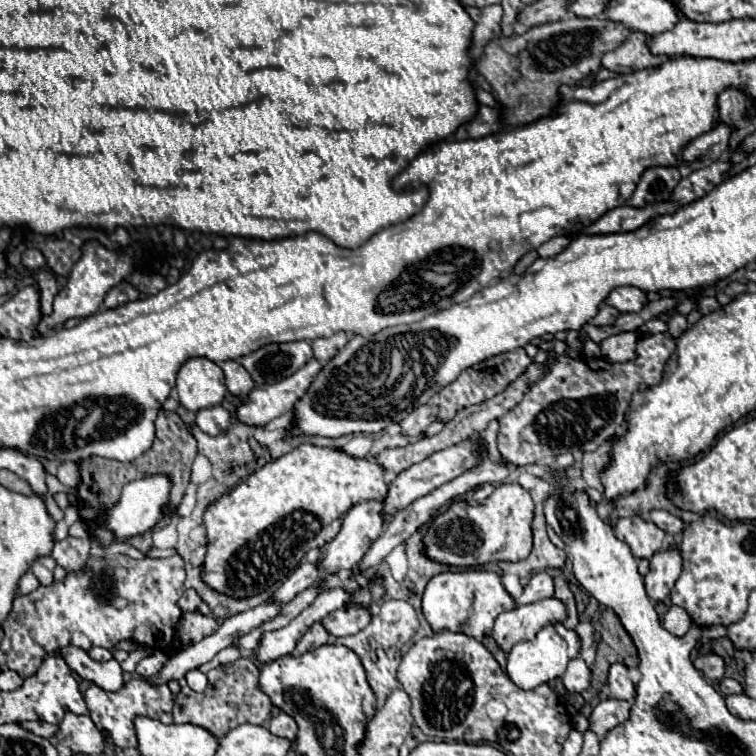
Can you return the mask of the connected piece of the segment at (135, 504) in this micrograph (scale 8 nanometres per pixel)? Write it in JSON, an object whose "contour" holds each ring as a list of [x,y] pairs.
{"contour":[[[153,475],[153,477],[145,477],[139,481],[127,483],[123,487],[119,503],[103,515],[103,523],[115,533],[117,541],[125,541],[127,537],[141,535],[141,533],[149,531],[151,527],[155,527],[155,523],[163,515],[161,507],[169,501],[169,489],[171,489],[171,483],[169,483],[167,475]]]}

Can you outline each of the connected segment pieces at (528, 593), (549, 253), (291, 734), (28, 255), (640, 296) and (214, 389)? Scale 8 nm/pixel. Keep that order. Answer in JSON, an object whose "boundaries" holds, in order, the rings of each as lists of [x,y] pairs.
{"boundaries":[[[[535,573],[517,603],[519,603],[519,605],[535,603],[535,601],[539,601],[539,599],[553,597],[553,593],[555,593],[553,577],[549,577],[549,573]]],[[[553,237],[551,241],[543,243],[543,245],[537,249],[537,253],[539,253],[539,257],[555,257],[555,255],[559,255],[567,245],[569,245],[569,237]]],[[[279,713],[277,717],[273,717],[269,721],[269,731],[277,737],[283,737],[287,741],[295,741],[297,735],[297,723],[287,715],[287,713]]],[[[27,249],[27,251],[23,253],[21,263],[23,263],[25,269],[37,269],[37,267],[43,267],[43,265],[45,265],[45,257],[43,257],[41,251],[37,251],[37,249]]],[[[617,287],[611,291],[611,295],[605,301],[607,305],[613,305],[621,313],[633,313],[641,311],[647,303],[647,293],[635,287]]],[[[205,357],[189,359],[177,373],[179,403],[193,413],[221,405],[225,393],[223,369]]]]}

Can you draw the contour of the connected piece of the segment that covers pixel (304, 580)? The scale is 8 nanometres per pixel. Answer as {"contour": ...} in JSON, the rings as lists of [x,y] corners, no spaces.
{"contour":[[[303,561],[293,573],[291,577],[277,589],[277,593],[273,595],[273,601],[279,603],[289,603],[297,593],[305,591],[307,587],[315,585],[323,573],[319,573],[319,569],[315,569],[317,561]]]}

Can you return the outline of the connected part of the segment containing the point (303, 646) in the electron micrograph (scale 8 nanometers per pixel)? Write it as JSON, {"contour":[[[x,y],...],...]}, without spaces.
{"contour":[[[313,623],[311,629],[303,635],[303,639],[297,643],[297,647],[291,655],[301,655],[301,653],[307,653],[307,651],[313,651],[313,649],[325,645],[327,639],[329,639],[329,633],[323,627],[323,623]]]}

